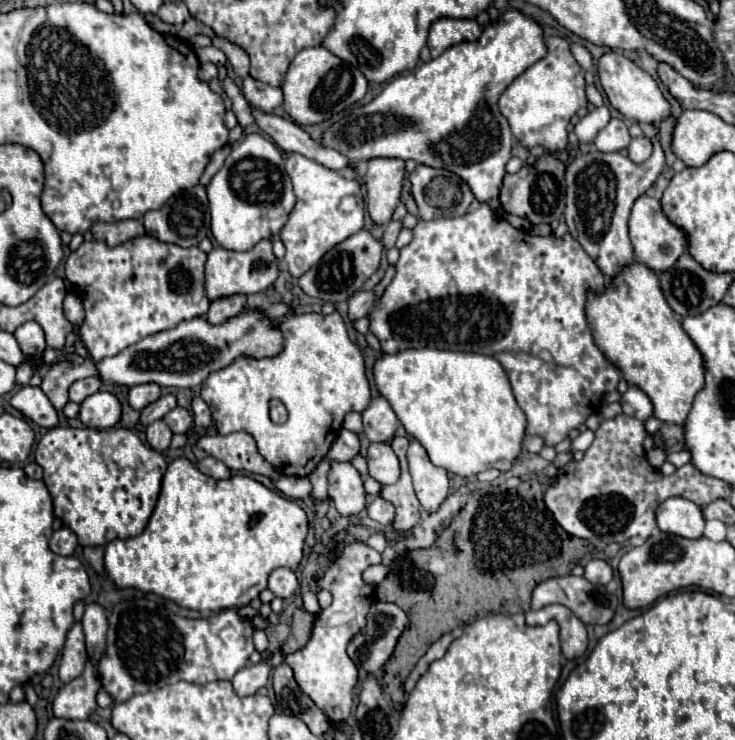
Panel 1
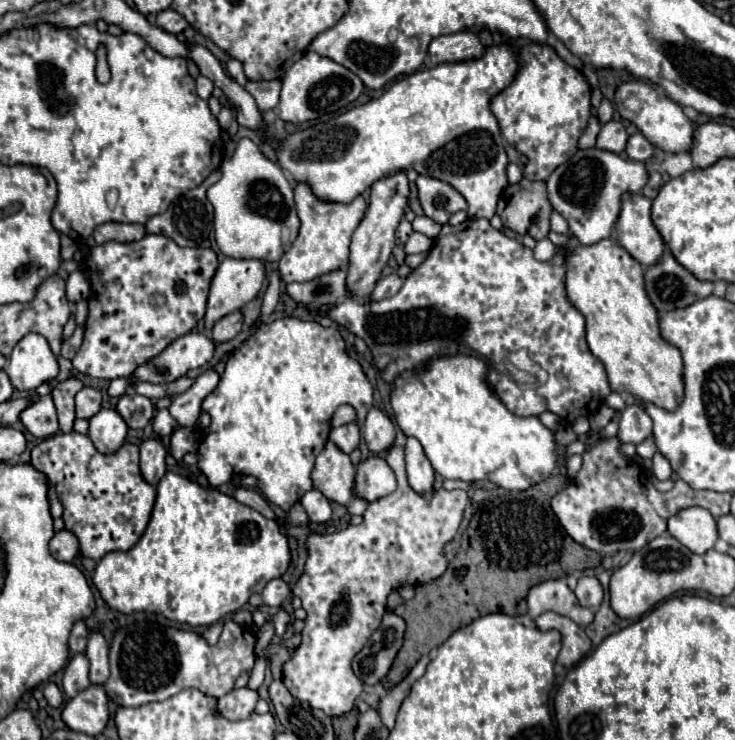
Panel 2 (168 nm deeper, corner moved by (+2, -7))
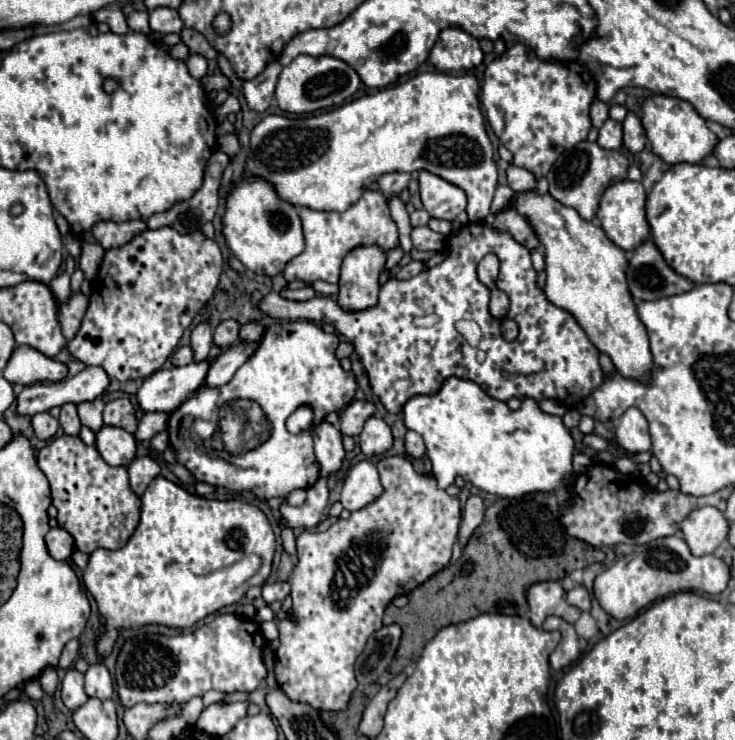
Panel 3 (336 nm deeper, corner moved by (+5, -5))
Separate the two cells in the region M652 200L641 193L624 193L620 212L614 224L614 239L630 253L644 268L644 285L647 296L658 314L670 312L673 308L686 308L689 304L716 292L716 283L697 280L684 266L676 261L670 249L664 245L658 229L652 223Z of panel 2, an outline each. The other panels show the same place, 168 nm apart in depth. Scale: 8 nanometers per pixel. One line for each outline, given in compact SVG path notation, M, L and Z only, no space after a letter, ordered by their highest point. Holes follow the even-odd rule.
M624 193L620 212L614 224L614 239L637 260L643 268L660 261L664 240L652 223L652 200L641 193Z
M664 249L660 261L644 267L647 296L658 314L689 304L716 292L716 283L697 280L676 261L670 249Z

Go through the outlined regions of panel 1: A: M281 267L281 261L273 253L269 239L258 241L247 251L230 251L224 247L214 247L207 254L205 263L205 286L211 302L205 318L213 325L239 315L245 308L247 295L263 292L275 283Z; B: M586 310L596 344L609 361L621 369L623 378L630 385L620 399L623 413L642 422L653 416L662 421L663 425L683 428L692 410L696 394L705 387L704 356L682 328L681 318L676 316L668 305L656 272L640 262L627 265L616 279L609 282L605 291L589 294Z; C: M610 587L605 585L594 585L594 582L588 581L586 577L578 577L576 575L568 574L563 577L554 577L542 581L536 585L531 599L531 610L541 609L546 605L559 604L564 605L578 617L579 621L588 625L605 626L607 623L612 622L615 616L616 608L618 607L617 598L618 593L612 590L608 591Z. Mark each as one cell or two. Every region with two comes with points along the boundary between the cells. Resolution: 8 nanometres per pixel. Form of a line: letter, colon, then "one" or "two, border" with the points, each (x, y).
A: two, border (246, 295), (237, 293), (219, 296), (211, 300)
B: two, border (630, 385), (635, 384), (647, 396), (652, 405), (653, 415)
C: one

